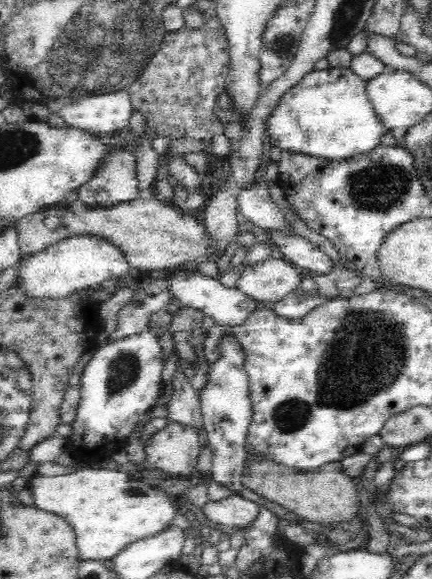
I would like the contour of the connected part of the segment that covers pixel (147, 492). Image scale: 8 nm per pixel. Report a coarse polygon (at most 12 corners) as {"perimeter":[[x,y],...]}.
{"perimeter":[[85,467],[28,481],[74,528],[80,561],[110,561],[178,511],[131,474]]}

